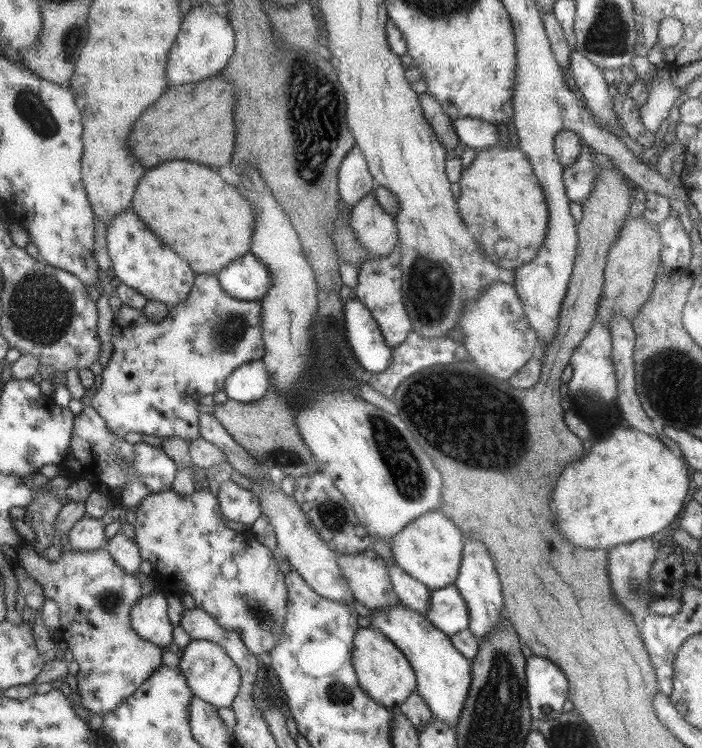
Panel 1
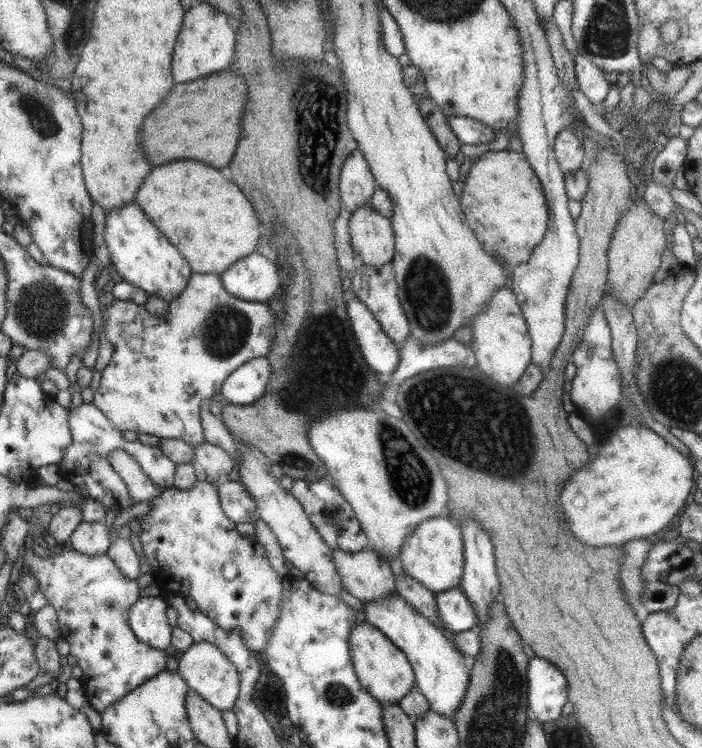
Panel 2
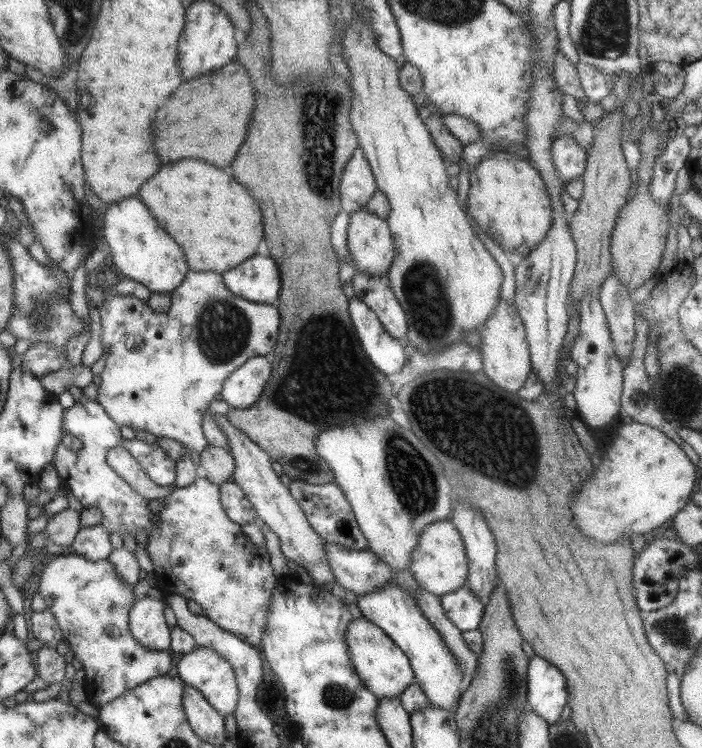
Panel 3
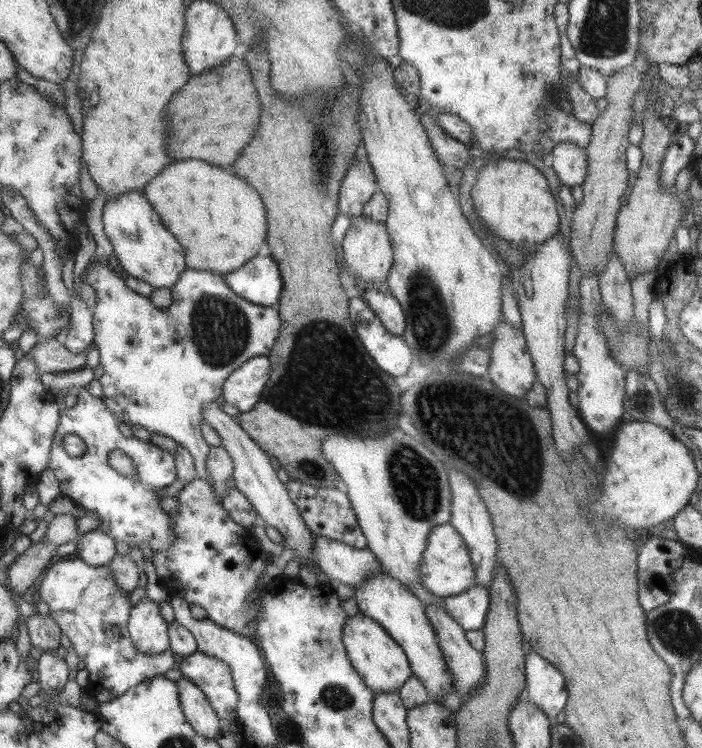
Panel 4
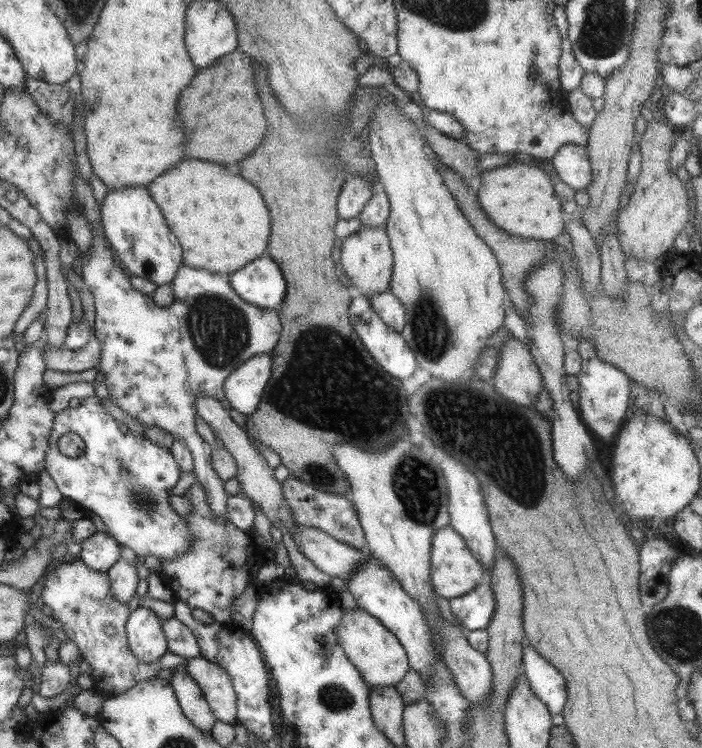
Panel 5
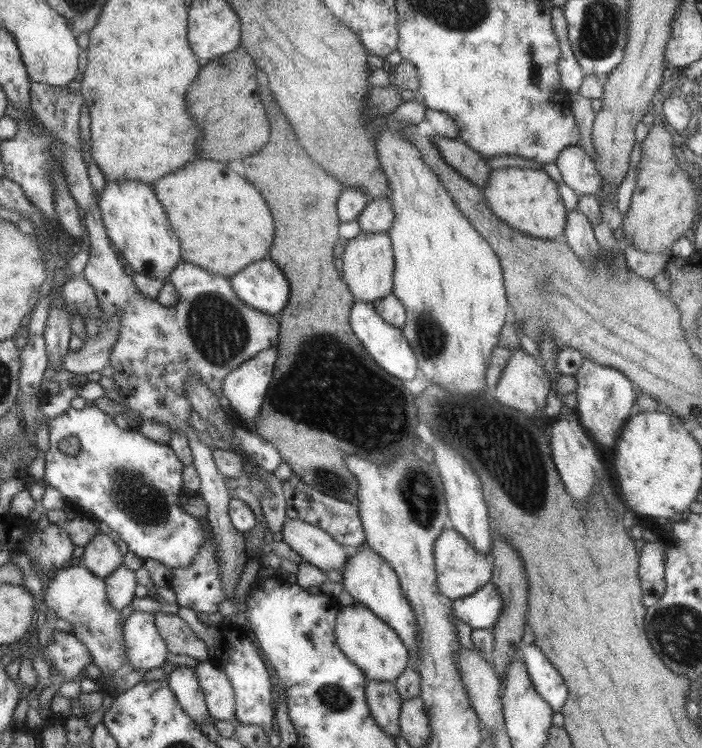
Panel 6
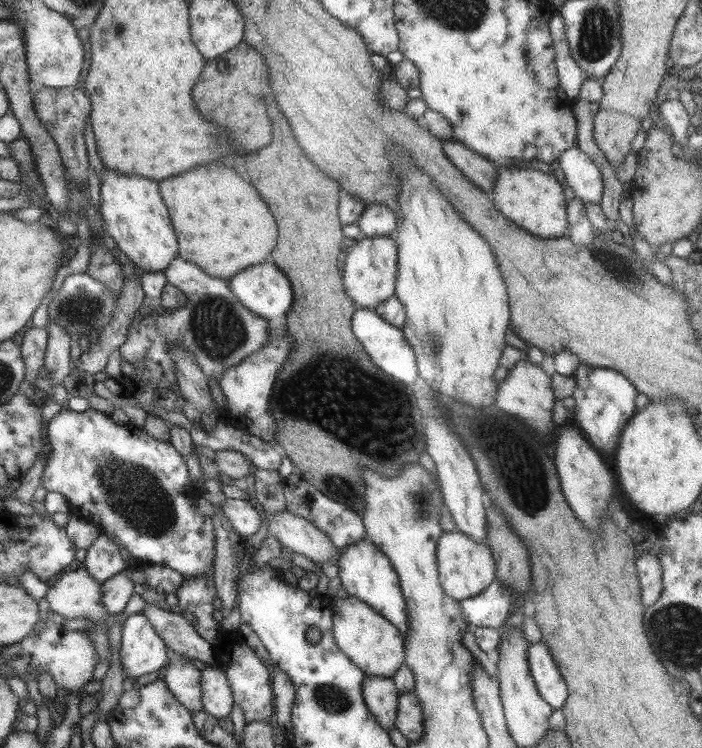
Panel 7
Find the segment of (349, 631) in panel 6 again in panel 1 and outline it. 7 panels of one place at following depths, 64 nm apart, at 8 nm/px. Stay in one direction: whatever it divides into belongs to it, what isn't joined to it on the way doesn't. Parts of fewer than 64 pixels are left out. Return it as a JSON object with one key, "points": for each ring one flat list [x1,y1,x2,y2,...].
{"points":[[373,627,361,628,353,637,351,665,361,691,373,702,386,709,398,709,400,704,416,691,413,669,401,651]]}

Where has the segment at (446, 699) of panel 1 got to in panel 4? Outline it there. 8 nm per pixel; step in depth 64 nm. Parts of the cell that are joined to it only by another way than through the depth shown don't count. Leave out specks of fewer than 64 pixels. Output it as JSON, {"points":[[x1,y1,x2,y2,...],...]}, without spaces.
{"points":[[385,572,365,579,353,592,353,602,357,605,359,613,377,622,405,653,412,676,425,687,429,700,442,698,453,690,450,670,439,648,433,627,425,617,425,608,417,597]]}

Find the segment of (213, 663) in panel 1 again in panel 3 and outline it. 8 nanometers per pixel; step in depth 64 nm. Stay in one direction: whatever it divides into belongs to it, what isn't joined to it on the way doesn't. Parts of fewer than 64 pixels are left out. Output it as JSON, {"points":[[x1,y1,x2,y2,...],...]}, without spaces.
{"points":[[196,646,184,655,175,658,177,677,183,685,197,690,203,698,222,716,234,714,238,699,237,684,231,665,213,649]]}

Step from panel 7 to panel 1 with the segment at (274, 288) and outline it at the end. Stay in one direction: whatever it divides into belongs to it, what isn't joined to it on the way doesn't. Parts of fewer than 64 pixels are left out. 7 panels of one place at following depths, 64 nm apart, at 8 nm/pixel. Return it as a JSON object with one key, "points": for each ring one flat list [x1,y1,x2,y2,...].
{"points":[[249,252,229,262,215,275,221,290,235,300,257,301,270,285,266,268]]}

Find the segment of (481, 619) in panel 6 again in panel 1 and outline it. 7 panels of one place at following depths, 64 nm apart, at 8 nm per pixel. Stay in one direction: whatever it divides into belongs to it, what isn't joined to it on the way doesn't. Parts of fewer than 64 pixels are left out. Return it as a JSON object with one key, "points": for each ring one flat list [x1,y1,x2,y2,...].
{"points":[[448,584,445,588,431,590,428,600,424,618,437,630,449,637,468,628,467,607,455,586]]}

